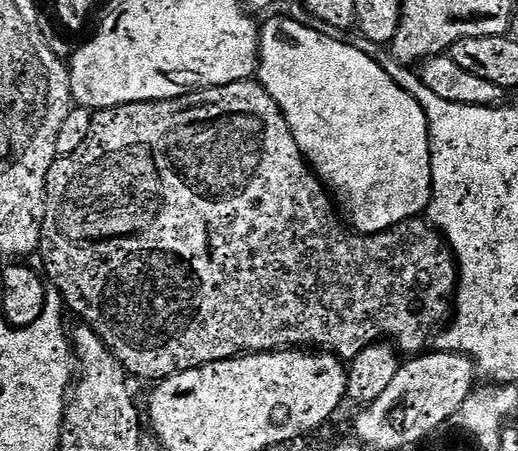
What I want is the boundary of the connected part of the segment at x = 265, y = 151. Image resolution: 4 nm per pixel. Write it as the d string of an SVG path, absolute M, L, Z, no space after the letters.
M255 79L239 80L221 88L201 88L198 92L189 92L173 100L123 104L97 111L86 142L78 146L74 154L59 157L52 163L42 240L46 245L43 249L43 271L51 287L64 300L67 311L77 312L84 319L81 321L99 334L118 362L122 362L129 377L141 376L151 382L162 381L167 376L194 370L210 362L231 360L241 354L300 350L305 346L327 350L339 356L341 361L351 362L381 338L395 342L401 353L420 354L449 319L450 301L458 283L456 255L448 241L427 219L403 220L395 228L375 234L357 234L345 223L329 189L324 187L320 177L304 159L298 142L294 142L294 134L278 102L274 102L270 93Z

